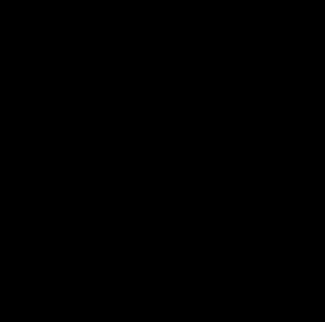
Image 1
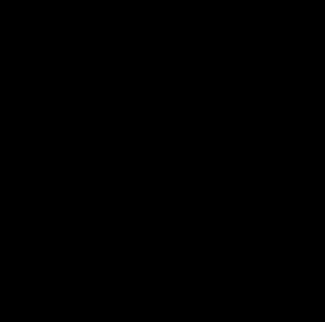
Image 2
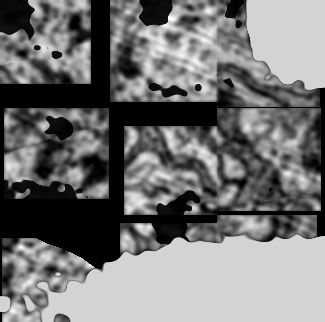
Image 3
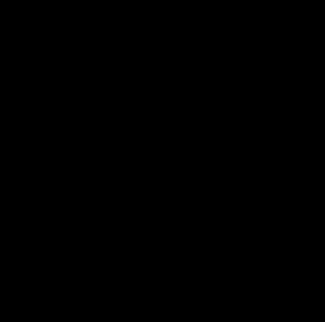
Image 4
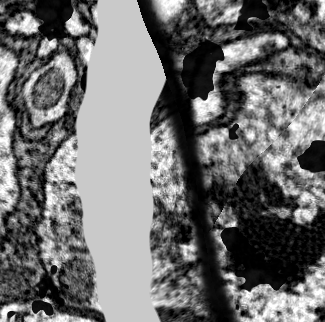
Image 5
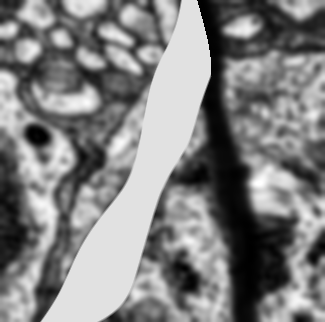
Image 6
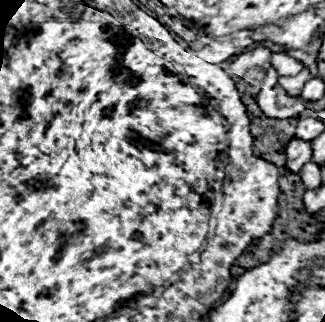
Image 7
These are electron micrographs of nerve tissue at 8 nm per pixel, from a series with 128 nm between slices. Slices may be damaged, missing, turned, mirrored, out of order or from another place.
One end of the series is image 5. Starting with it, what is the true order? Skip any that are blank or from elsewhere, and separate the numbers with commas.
5, 6, 3, 7

